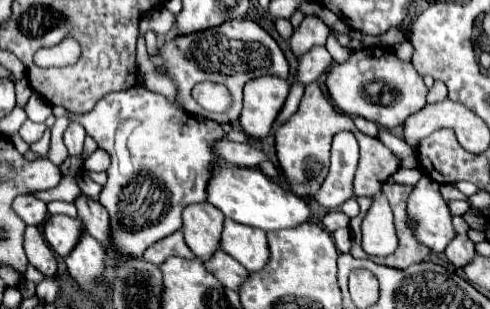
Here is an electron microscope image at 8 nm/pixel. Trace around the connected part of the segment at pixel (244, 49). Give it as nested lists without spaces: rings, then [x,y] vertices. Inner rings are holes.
[[[230,20],[222,26],[216,26],[214,30],[202,30],[202,34],[190,34],[186,38],[174,38],[166,42],[160,50],[162,62],[168,70],[168,74],[178,82],[180,90],[180,104],[190,114],[202,114],[208,116],[214,122],[234,122],[238,118],[238,110],[242,108],[242,88],[246,82],[260,78],[260,76],[278,76],[288,78],[288,62],[276,44],[276,40],[256,22],[252,20]],[[200,82],[218,82],[224,84],[232,94],[232,104],[226,112],[216,114],[204,110],[194,98],[192,88]]]

